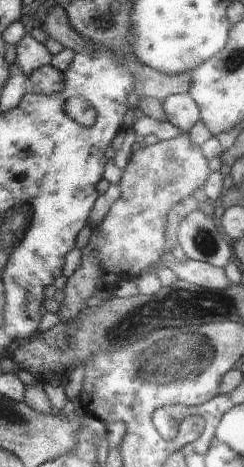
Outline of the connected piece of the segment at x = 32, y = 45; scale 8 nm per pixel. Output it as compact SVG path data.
M30 33L17 46L16 65L32 76L37 69L51 65L53 54L47 44L40 43Z

